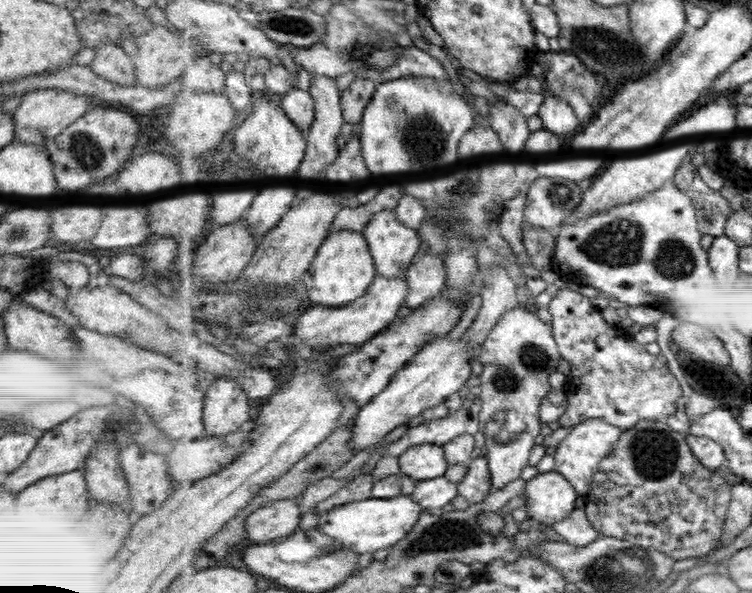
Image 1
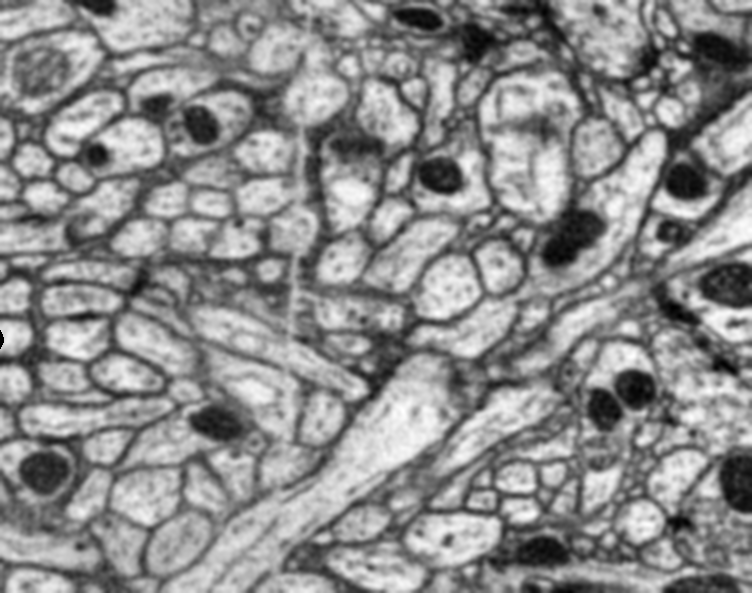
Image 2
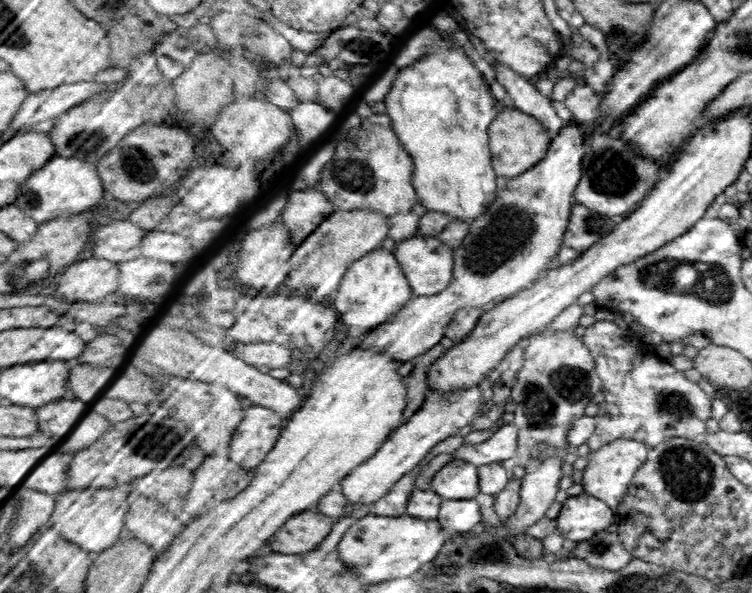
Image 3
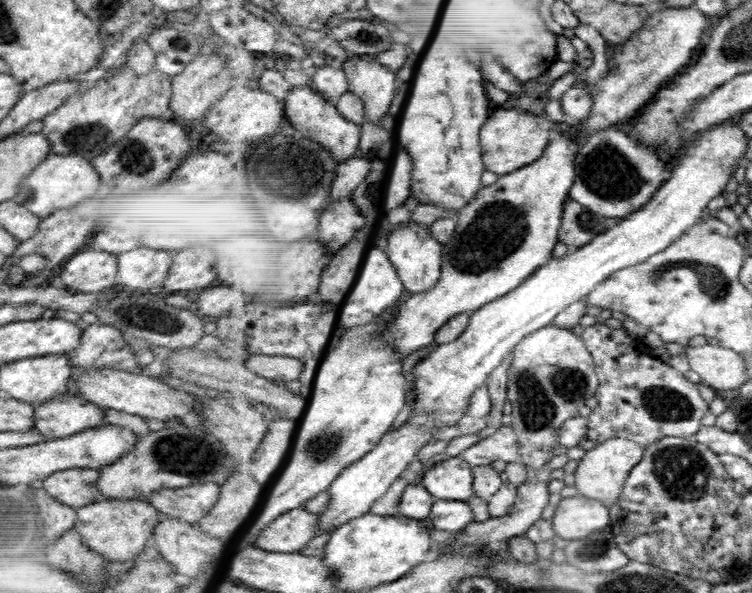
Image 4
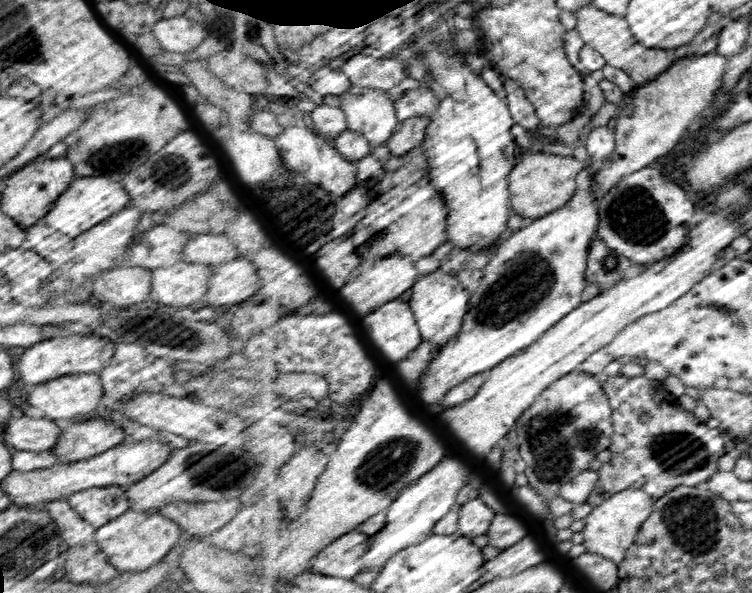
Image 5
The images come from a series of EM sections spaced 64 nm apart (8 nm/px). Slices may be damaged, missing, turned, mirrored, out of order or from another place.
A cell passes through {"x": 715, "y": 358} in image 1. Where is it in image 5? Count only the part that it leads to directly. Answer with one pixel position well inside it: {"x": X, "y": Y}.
{"x": 738, "y": 412}

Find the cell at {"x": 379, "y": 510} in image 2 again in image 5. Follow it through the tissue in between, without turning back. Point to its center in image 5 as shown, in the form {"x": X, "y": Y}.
{"x": 347, "y": 557}

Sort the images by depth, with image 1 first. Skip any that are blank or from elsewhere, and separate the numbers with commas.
1, 2, 3, 4, 5

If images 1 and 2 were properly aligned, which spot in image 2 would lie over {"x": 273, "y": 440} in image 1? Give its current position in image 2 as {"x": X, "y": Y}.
{"x": 369, "y": 448}

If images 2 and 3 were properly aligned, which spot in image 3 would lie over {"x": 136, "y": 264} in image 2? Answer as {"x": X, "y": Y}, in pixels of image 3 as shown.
{"x": 82, "y": 307}

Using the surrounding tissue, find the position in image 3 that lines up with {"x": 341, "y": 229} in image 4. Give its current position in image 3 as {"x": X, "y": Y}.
{"x": 310, "y": 208}

